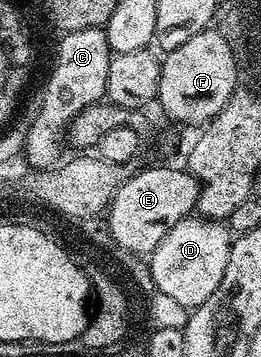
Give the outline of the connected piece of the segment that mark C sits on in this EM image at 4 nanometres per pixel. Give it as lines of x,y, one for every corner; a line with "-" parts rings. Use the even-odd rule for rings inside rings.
104,28
100,29
88,29
87,31
71,31
70,33
64,34
60,38
62,41
57,45
57,58
53,61
53,70
49,73
49,78
45,81
45,90
41,93
41,106
37,109
37,114
33,117
33,122
29,125
29,130
25,133
25,157
30,161
29,165
32,166
34,170
43,170
54,168
62,160
61,156
61,141
63,145
63,138
66,136
69,124
75,119
75,115
79,115
79,111
83,111
88,107
88,105
98,104
105,97
105,88
107,87
107,71
109,70
109,59
111,56
111,50
107,39
105,38

